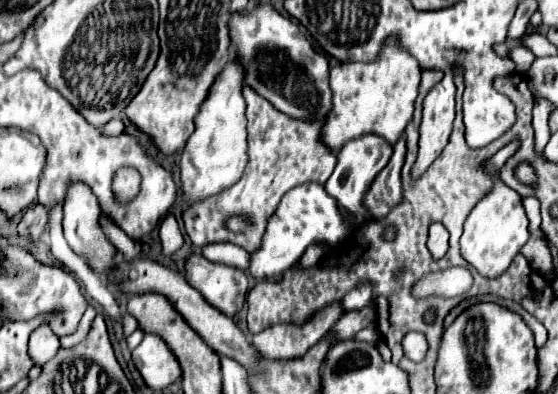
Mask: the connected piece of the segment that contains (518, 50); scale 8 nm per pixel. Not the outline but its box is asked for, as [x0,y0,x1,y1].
[510,46,536,74]

